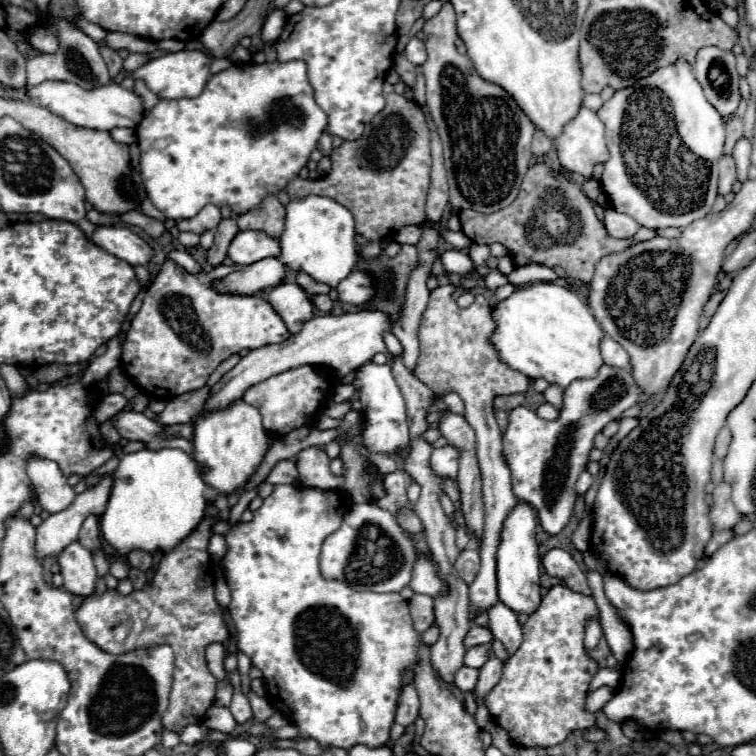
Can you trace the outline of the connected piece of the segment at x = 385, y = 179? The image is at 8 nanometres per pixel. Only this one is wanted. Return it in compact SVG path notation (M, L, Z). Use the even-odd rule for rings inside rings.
M391 83L383 85L385 95L385 109L375 115L371 123L367 123L365 133L355 141L343 141L341 147L333 149L331 153L331 171L319 179L301 179L293 177L287 187L285 195L291 199L303 195L327 195L339 203L343 203L355 217L355 229L365 239L375 241L383 235L393 235L405 225L421 225L425 221L425 199L429 189L429 171L431 171L431 155L429 155L429 129L423 117L423 111L417 101L407 95L397 95Z

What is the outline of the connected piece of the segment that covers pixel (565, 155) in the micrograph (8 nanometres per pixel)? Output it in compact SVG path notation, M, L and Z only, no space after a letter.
M581 107L563 133L555 139L555 149L563 169L579 175L591 175L597 163L607 161L605 127L595 111Z

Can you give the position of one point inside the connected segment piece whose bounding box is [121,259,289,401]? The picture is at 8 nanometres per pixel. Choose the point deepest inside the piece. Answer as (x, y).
(171, 346)

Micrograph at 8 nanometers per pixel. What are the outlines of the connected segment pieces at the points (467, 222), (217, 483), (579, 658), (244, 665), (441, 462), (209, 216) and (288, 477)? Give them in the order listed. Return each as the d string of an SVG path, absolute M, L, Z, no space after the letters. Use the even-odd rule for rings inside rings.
M537 161L535 165L529 167L525 179L523 179L523 185L521 185L521 191L519 191L519 197L509 205L505 207L503 211L497 211L497 213L491 213L491 215L483 215L483 213L477 213L477 211L461 211L459 213L459 221L461 221L461 227L463 227L463 233L475 241L475 243L485 243L485 245L491 245L491 243L503 243L513 261L517 265L527 265L527 263L541 263L541 265L547 265L547 267L563 267L565 273L573 279L579 279L583 283L589 283L591 277L593 277L593 269L595 269L595 263L609 255L609 253L617 253L617 251L625 251L631 243L627 239L615 239L611 237L603 223L597 219L595 211L593 211L593 203L587 199L587 195L583 193L581 185L567 179L563 173L555 173L551 171L543 161Z
M235 399L225 409L203 411L193 421L193 427L195 427L193 459L197 461L197 465L205 469L203 481L225 495L231 495L235 489L247 483L249 475L263 461L263 455L269 449L267 431L261 425L259 411L253 405L245 403L243 399Z
M567 585L551 587L541 605L529 615L527 623L523 625L523 641L519 649L503 663L501 681L485 697L485 705L495 723L509 733L513 743L523 747L551 747L563 743L575 729L595 727L593 713L585 711L589 681L597 673L597 663L583 649L585 625L591 617L599 617L599 609L593 597L575 593Z
M237 651L237 671L239 671L239 675L241 675L241 683L243 683L243 691L247 693L247 687L251 685L251 679L249 679L249 669L251 669L251 659L245 655L245 653L241 653L241 651Z
M445 445L431 453L429 467L435 473L435 477L457 481L457 461L459 461L459 451L451 445Z
M205 205L195 217L179 221L179 231L193 231L201 235L207 229L215 229L221 221L221 213L217 205Z
M283 459L271 469L271 473L265 477L265 481L273 483L273 485L277 485L277 483L299 483L297 465L291 463L291 459Z

